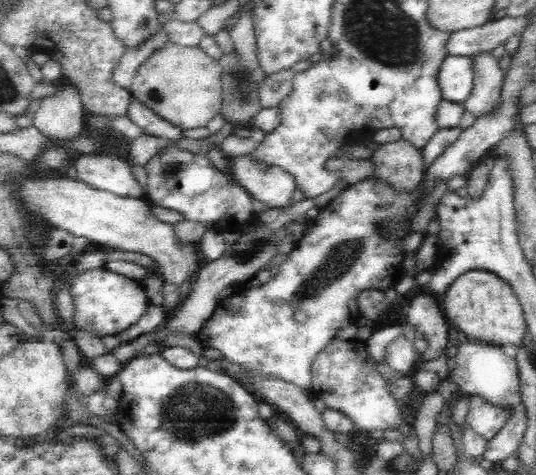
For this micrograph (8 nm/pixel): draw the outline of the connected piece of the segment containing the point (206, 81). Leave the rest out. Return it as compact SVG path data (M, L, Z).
M168 42L140 68L130 86L133 96L164 120L182 130L202 128L221 111L221 68L199 48Z

